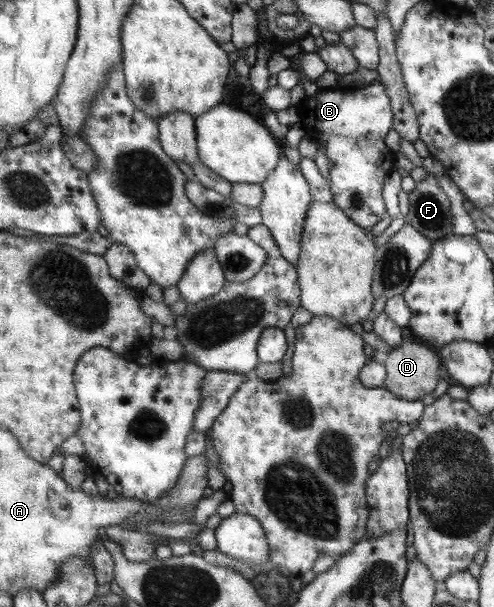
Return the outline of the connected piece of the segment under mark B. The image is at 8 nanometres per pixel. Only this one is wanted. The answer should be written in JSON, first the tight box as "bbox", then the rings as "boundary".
{"bbox":[295,81,395,230],"boundary":[[[374,81],[354,91],[318,89],[314,97],[304,97],[295,107],[306,137],[320,144],[326,154],[332,202],[358,226],[368,230],[386,213],[381,191],[395,157],[395,153],[388,153],[388,147],[382,143],[392,125],[392,109],[381,86],[382,83]]]}

